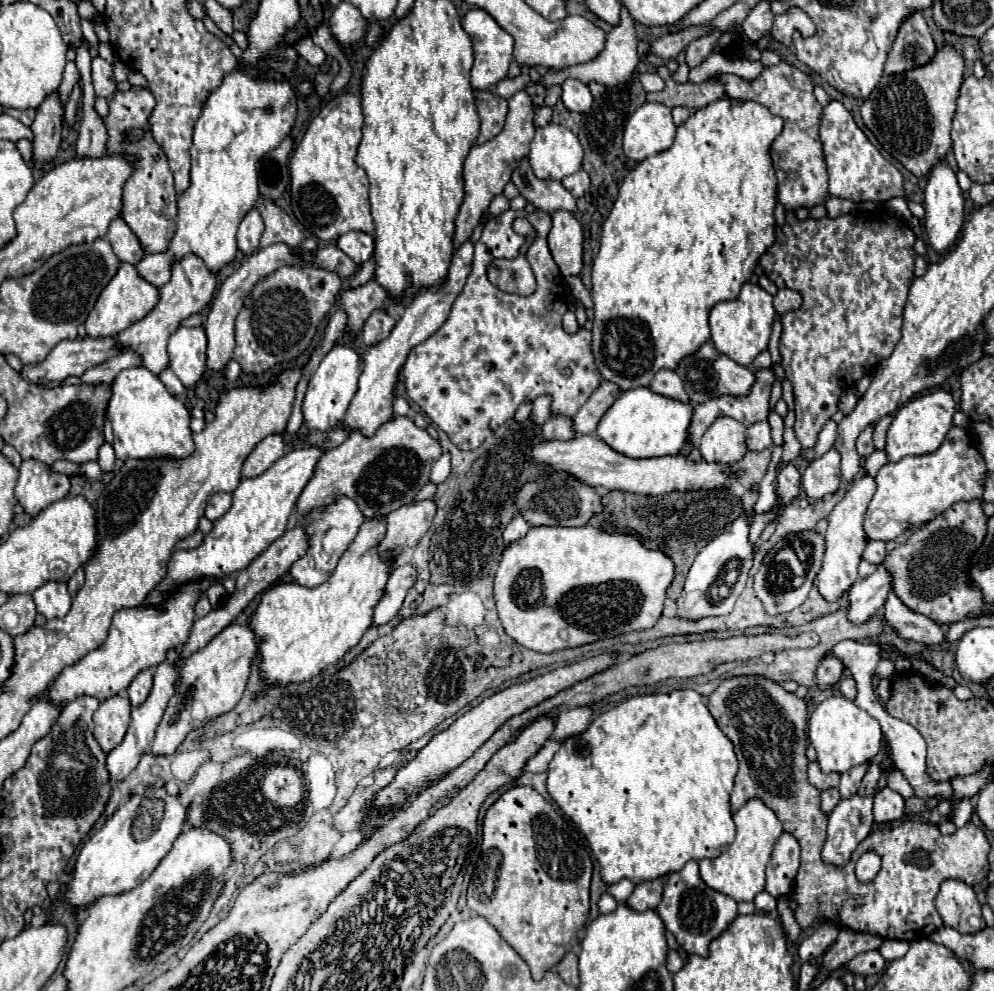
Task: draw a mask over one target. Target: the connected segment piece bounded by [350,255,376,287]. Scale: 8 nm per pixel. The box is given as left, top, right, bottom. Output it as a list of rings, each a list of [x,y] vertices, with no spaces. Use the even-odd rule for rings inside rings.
[[[372,255],[366,263],[362,263],[362,265],[360,265],[360,269],[356,271],[356,275],[354,275],[354,279],[350,281],[350,285],[352,285],[352,287],[364,285],[366,281],[370,281],[370,279],[372,279],[374,269],[376,269],[376,261],[374,261],[374,255]]]

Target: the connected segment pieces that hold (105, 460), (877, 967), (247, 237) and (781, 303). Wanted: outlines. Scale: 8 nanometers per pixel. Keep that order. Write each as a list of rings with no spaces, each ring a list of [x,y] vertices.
[[[104,443],[100,449],[98,449],[98,465],[102,467],[102,471],[112,471],[114,469],[114,461],[116,461],[116,457],[114,457],[114,449],[112,449],[112,445],[110,443]]]
[[[866,951],[866,953],[860,953],[856,955],[848,965],[846,969],[852,971],[854,975],[874,975],[874,973],[880,973],[882,969],[886,967],[886,961],[884,957],[878,953],[878,951]]]
[[[252,207],[240,223],[238,249],[246,255],[254,253],[258,249],[258,241],[260,241],[262,233],[264,233],[264,221],[260,217],[260,211],[256,207]]]
[[[780,289],[778,295],[774,297],[774,309],[776,309],[780,315],[798,309],[800,303],[802,303],[802,295],[800,295],[798,291],[792,291],[792,289]]]

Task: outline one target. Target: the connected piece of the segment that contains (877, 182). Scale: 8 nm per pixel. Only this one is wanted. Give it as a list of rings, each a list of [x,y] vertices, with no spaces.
[[[832,101],[828,107],[824,107],[820,139],[830,177],[828,193],[832,197],[846,197],[852,201],[888,201],[892,197],[902,197],[902,173],[866,139],[840,101]]]

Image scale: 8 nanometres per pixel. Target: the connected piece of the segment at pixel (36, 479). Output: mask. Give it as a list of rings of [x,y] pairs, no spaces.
[[[38,459],[22,461],[16,485],[16,499],[28,515],[38,515],[50,503],[62,499],[68,489],[70,479],[66,475],[52,473],[52,469]]]

